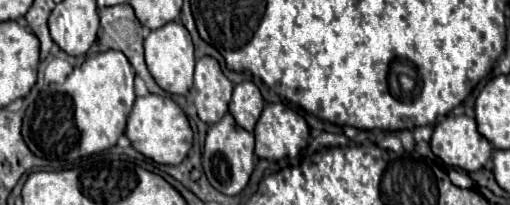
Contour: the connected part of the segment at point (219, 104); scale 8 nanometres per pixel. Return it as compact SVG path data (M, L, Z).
M202 57L196 61L192 97L198 117L204 123L214 125L224 117L224 113L228 113L232 87L234 85L226 79L214 57Z

